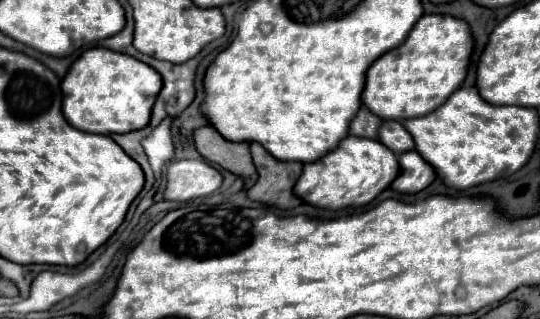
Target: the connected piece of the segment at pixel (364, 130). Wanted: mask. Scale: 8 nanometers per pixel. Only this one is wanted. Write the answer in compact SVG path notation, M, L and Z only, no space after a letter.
M361 106L361 110L357 112L355 120L349 126L349 134L377 140L377 128L379 128L379 124L381 124L381 118L377 114L373 114L367 106Z

